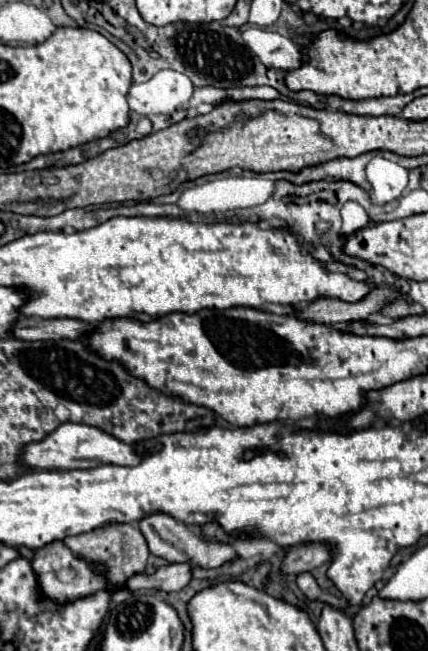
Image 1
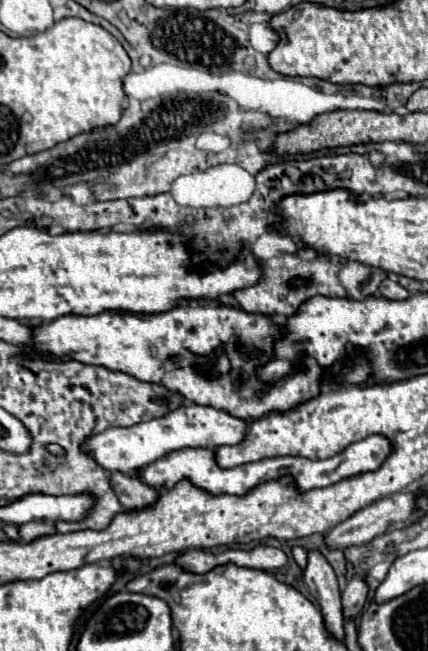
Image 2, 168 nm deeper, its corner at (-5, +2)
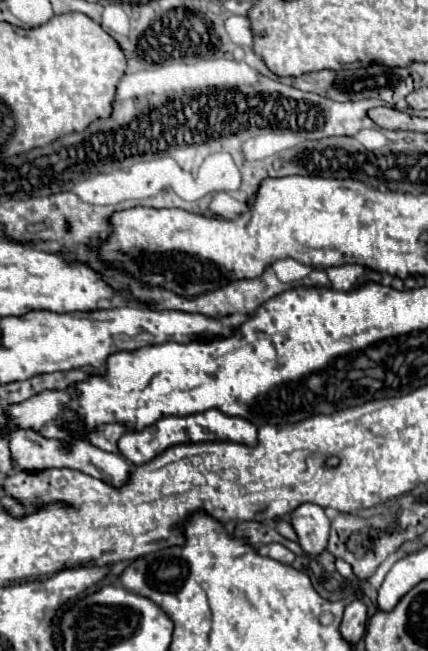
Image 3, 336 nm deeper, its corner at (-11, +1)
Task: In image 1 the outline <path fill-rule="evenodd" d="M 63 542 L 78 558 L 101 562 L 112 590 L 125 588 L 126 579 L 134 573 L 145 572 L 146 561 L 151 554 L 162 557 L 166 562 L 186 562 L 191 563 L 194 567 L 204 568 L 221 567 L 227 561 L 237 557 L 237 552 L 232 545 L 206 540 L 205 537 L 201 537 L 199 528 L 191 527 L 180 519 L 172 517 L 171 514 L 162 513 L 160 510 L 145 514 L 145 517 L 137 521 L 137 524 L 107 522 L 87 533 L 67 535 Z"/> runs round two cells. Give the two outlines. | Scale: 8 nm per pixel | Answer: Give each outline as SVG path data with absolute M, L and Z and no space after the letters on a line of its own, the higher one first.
M160 510L145 514L144 518L137 521L137 528L140 528L144 535L150 554L162 557L166 562L186 562L191 563L194 567L217 568L237 557L237 552L232 545L206 540L205 537L201 537L199 528L191 527L180 519L172 517L171 514L162 513Z
M107 522L97 529L89 530L87 533L67 535L63 542L78 558L101 562L112 590L125 588L126 579L134 573L145 572L146 561L151 555L148 543L140 528L137 528L137 524L131 522Z

